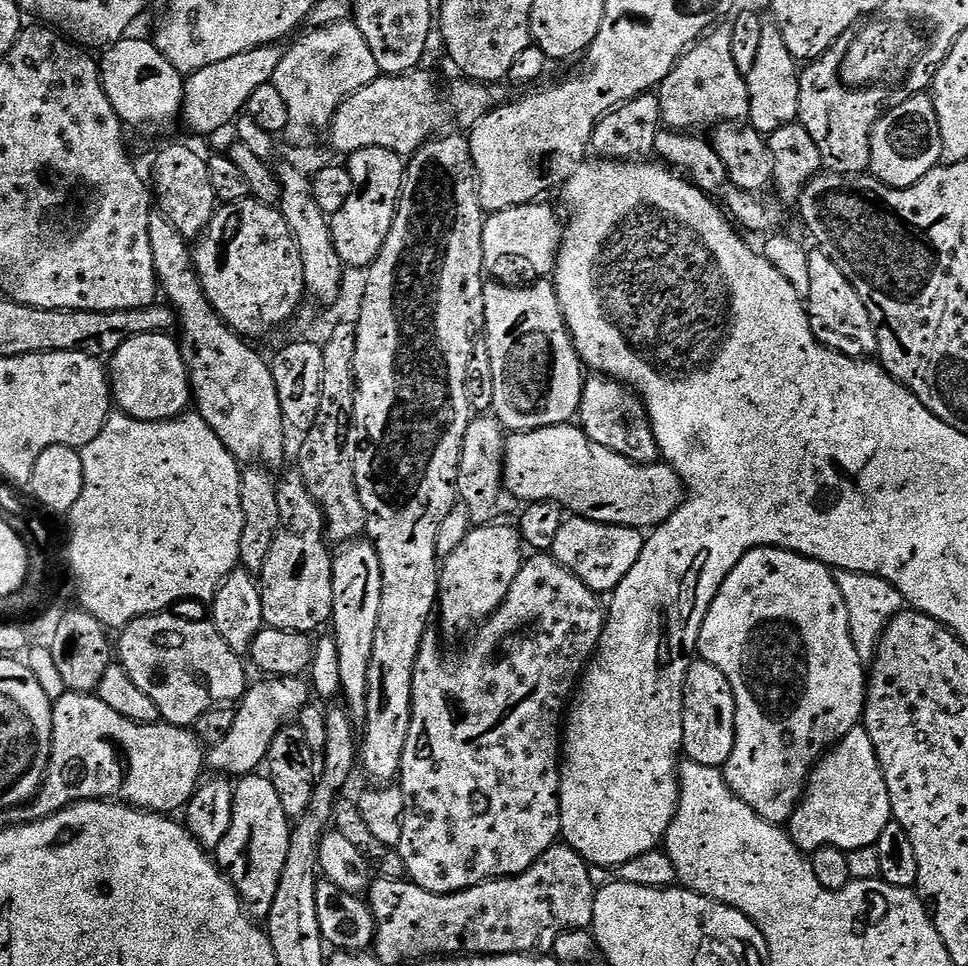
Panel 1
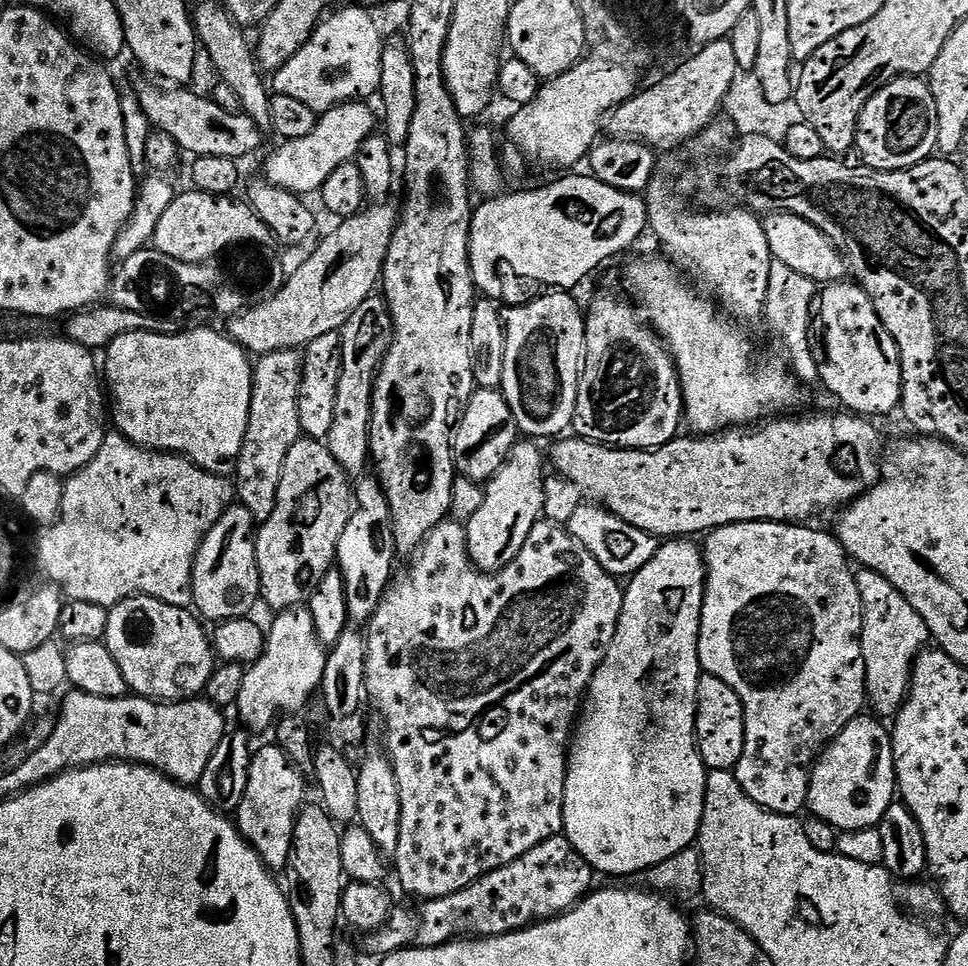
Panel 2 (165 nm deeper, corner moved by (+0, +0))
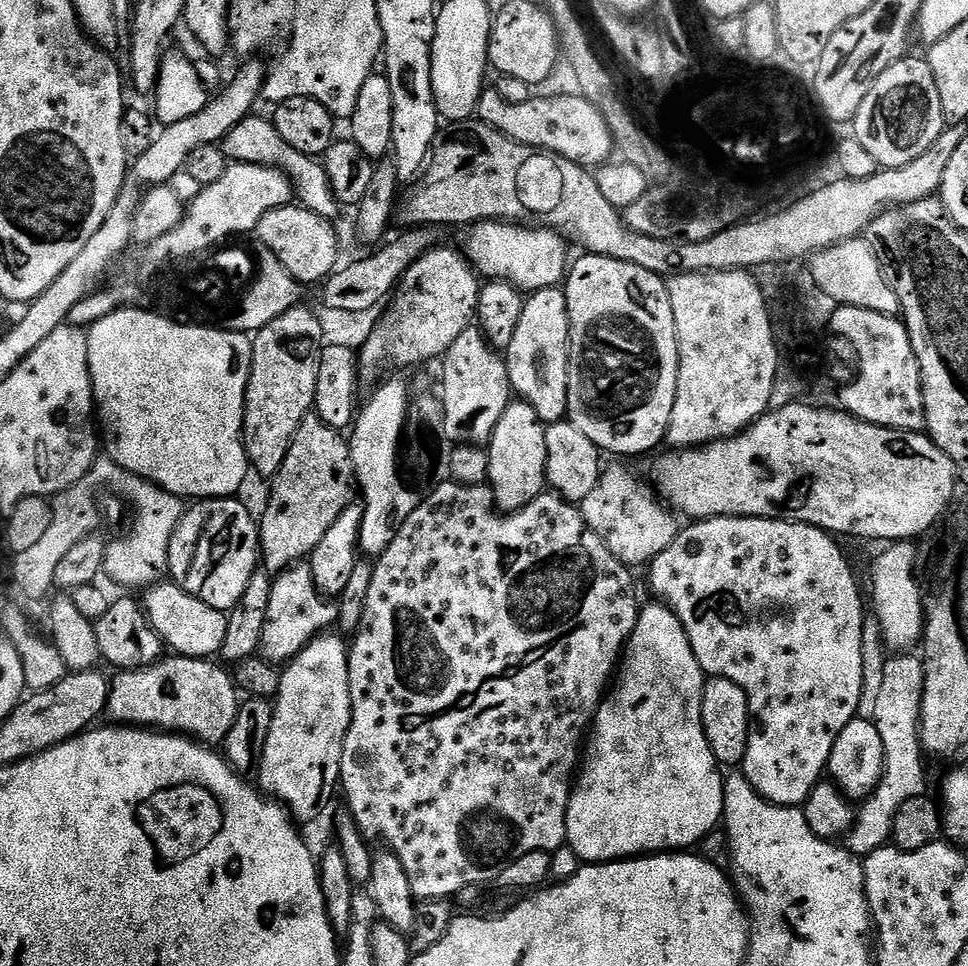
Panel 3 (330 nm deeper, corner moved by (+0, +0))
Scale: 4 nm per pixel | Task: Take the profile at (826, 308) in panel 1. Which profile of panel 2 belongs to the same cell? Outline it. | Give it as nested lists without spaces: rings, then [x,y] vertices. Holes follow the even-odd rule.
[[[837,282],[823,285],[818,292],[818,324],[819,320],[820,340],[824,343],[824,358],[822,354],[822,359],[819,361],[819,383],[821,385],[825,384],[848,407],[845,409],[849,413],[859,414],[865,418],[877,418],[876,416],[884,416],[887,412],[897,411],[900,408],[900,399],[902,398],[902,362],[898,354],[898,346],[894,342],[894,338],[890,338],[890,330],[886,330],[886,326],[882,326],[882,318],[878,318],[878,314],[874,310],[874,306],[870,302],[866,290],[862,290],[859,284],[855,282]]]

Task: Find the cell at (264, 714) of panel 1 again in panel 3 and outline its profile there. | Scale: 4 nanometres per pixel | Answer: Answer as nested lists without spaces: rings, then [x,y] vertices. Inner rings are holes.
[[[301,562],[288,568],[279,573],[272,582],[270,606],[266,606],[259,655],[272,665],[283,666],[317,636],[327,633],[337,623],[338,618],[337,605],[329,597],[323,596],[318,586],[314,586],[311,567]]]

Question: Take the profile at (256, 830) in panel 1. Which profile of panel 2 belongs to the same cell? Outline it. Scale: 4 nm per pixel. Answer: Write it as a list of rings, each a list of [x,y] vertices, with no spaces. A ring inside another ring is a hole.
[[[269,742],[265,748],[255,749],[250,778],[246,782],[246,794],[234,814],[234,823],[244,835],[244,840],[273,873],[283,873],[288,867],[296,813],[306,804],[304,785],[306,780],[300,775],[298,768],[275,743]]]

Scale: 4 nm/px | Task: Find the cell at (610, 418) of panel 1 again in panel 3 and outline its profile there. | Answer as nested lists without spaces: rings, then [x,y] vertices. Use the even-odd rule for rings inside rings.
[[[580,254],[574,260],[563,285],[570,318],[567,419],[578,426],[601,453],[613,452],[616,458],[655,453],[655,448],[665,443],[670,414],[674,414],[680,369],[674,306],[670,306],[665,277],[609,256]]]

